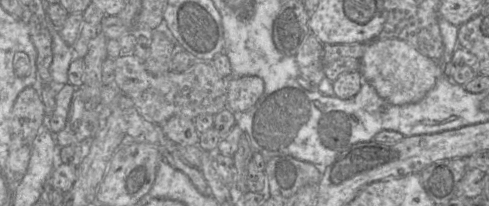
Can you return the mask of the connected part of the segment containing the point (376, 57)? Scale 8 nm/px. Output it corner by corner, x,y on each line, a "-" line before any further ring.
389,38
368,43
360,59
359,72
382,99
393,105
405,105
420,101
443,76
443,67
407,42

